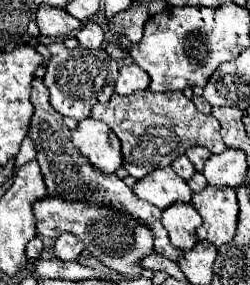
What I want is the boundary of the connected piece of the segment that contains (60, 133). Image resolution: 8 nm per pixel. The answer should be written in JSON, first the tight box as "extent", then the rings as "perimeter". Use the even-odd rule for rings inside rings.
{"extent":[29,78,179,260],"perimeter":[[[35,78],[33,80],[33,92],[31,92],[31,102],[33,102],[33,118],[29,124],[29,138],[35,144],[37,150],[37,162],[41,164],[41,172],[43,172],[43,180],[47,186],[47,194],[49,196],[57,196],[69,202],[81,202],[83,198],[89,204],[103,204],[109,206],[113,210],[119,210],[131,218],[135,218],[137,222],[145,224],[151,232],[153,232],[153,242],[155,242],[155,252],[159,252],[161,256],[169,258],[169,260],[177,260],[179,258],[179,248],[175,248],[169,242],[167,230],[161,226],[161,210],[155,208],[153,204],[147,204],[143,200],[139,200],[133,190],[119,180],[115,174],[101,174],[97,168],[93,168],[83,156],[81,152],[73,146],[71,142],[71,134],[69,128],[63,124],[63,116],[59,112],[55,112],[49,104],[49,92],[47,86],[43,84],[43,78]]]}

